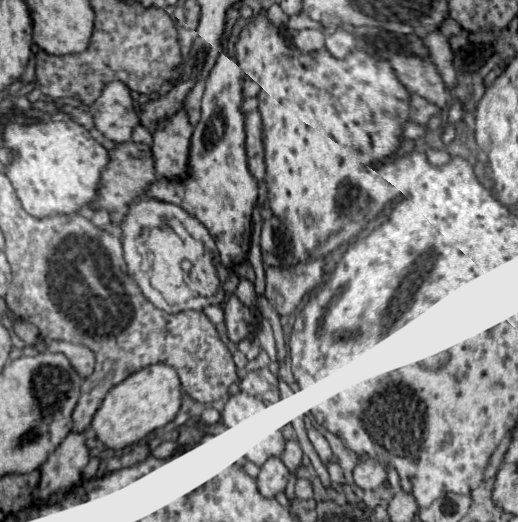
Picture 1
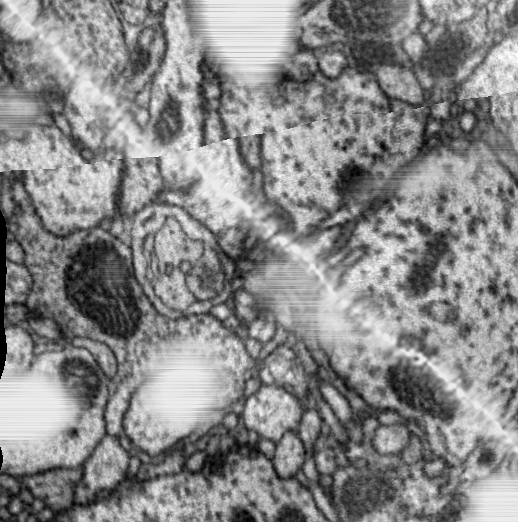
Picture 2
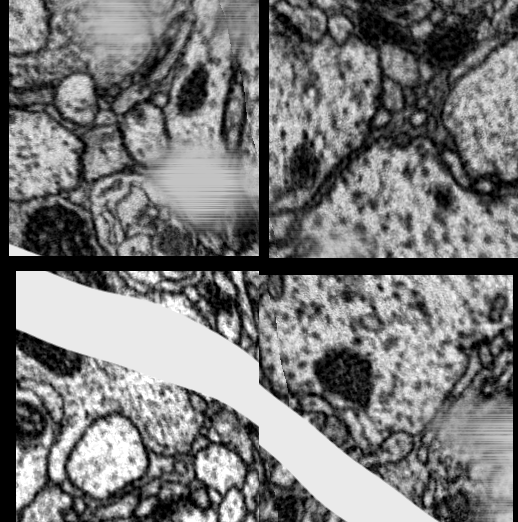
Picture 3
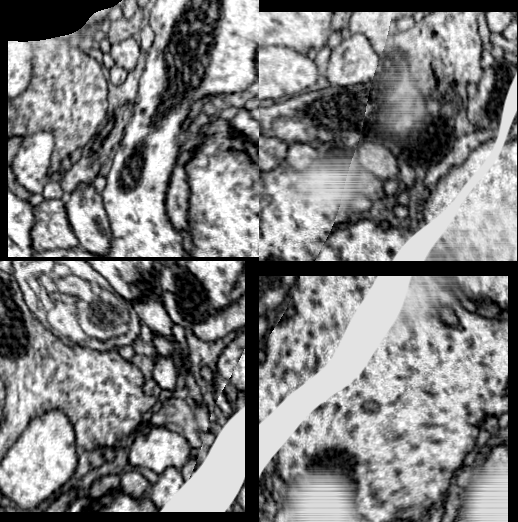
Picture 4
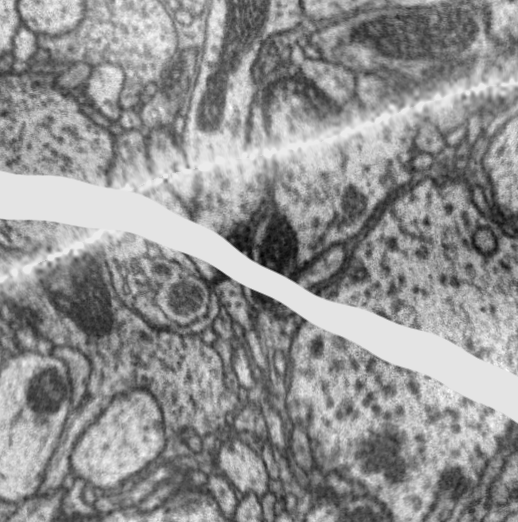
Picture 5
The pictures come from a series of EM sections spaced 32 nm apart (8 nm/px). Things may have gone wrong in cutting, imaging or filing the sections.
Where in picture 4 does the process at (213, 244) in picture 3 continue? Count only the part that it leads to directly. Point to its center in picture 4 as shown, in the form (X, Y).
(153, 315)

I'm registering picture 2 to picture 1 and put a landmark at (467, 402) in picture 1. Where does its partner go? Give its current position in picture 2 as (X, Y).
(481, 351)

